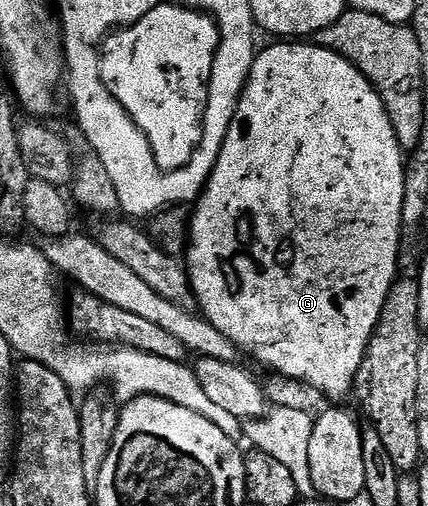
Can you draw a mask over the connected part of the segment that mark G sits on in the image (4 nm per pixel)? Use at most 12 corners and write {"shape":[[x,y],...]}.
{"shape":[[316,44],[264,47],[189,224],[200,313],[345,398],[406,155]]}

